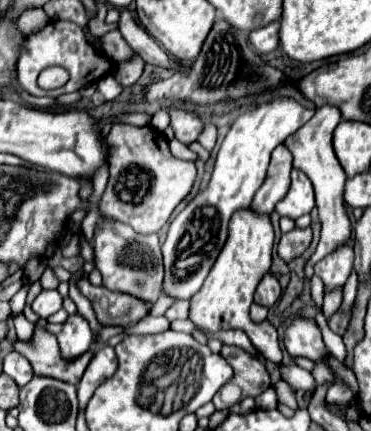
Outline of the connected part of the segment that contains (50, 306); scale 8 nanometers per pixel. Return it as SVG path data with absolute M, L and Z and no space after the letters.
M43 290L33 302L33 310L37 310L39 316L47 318L47 316L55 314L61 308L61 304L63 304L63 298L59 296L57 290Z

